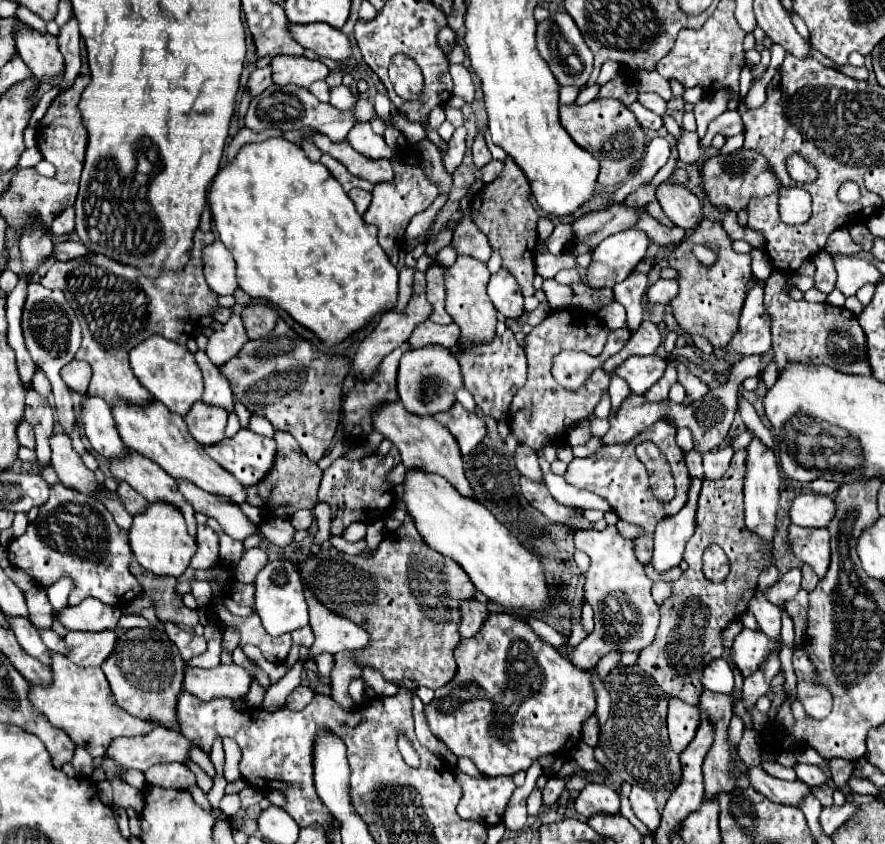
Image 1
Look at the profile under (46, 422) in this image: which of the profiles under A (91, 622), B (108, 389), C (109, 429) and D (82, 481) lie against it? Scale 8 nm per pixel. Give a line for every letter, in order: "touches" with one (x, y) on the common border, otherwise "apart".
A: apart
B: apart
C: apart
D: touches (49, 446)

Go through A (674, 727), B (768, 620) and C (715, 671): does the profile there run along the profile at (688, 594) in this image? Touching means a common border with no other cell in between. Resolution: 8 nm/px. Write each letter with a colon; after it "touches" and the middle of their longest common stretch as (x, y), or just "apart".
A: touches (684, 701)
B: touches (750, 600)
C: touches (704, 668)

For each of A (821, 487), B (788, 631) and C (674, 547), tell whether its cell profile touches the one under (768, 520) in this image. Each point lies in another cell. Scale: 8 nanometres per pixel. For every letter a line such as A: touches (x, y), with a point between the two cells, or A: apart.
A: apart
B: apart
C: apart

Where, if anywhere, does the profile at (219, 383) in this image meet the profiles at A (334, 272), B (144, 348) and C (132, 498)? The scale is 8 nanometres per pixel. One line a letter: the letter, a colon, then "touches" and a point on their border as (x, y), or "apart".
A: apart
B: touches (201, 374)
C: apart

